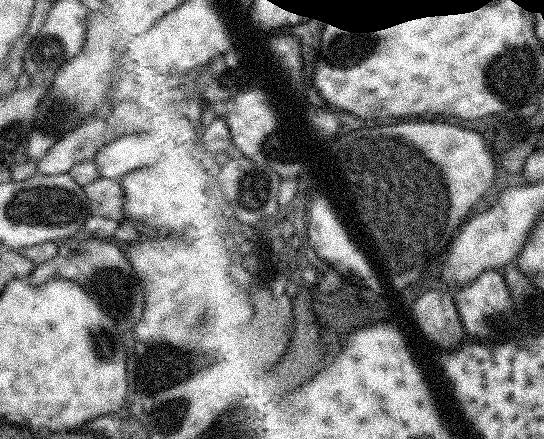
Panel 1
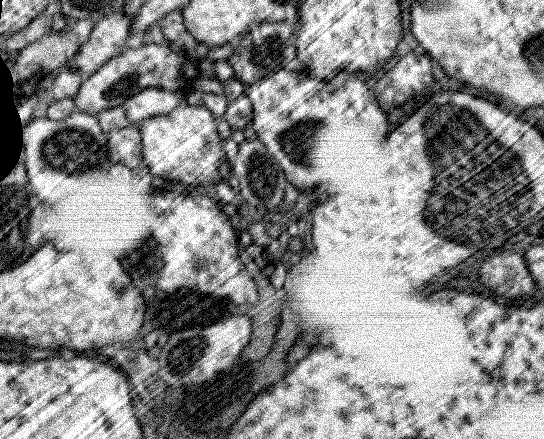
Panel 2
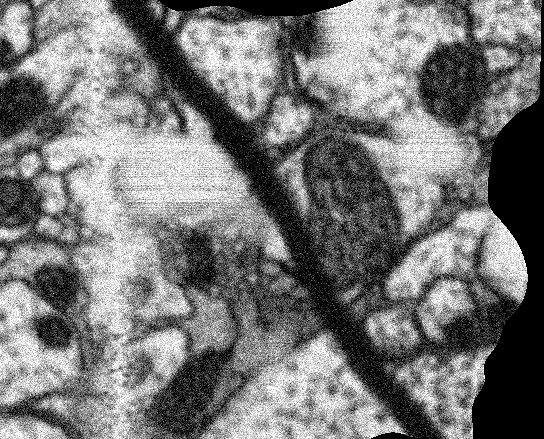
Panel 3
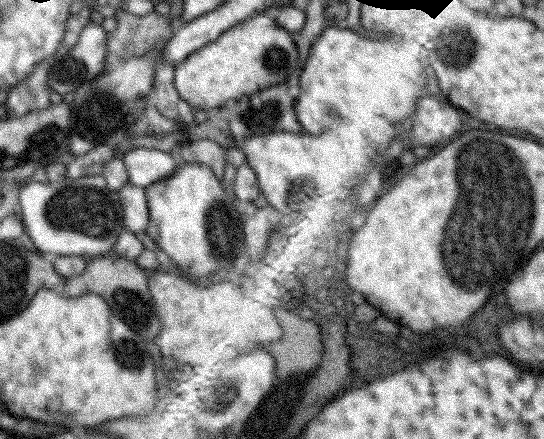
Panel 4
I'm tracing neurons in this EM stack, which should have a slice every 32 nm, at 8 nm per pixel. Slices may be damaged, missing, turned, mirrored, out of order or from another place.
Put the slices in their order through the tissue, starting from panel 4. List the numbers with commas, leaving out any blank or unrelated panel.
4, 3, 1, 2

